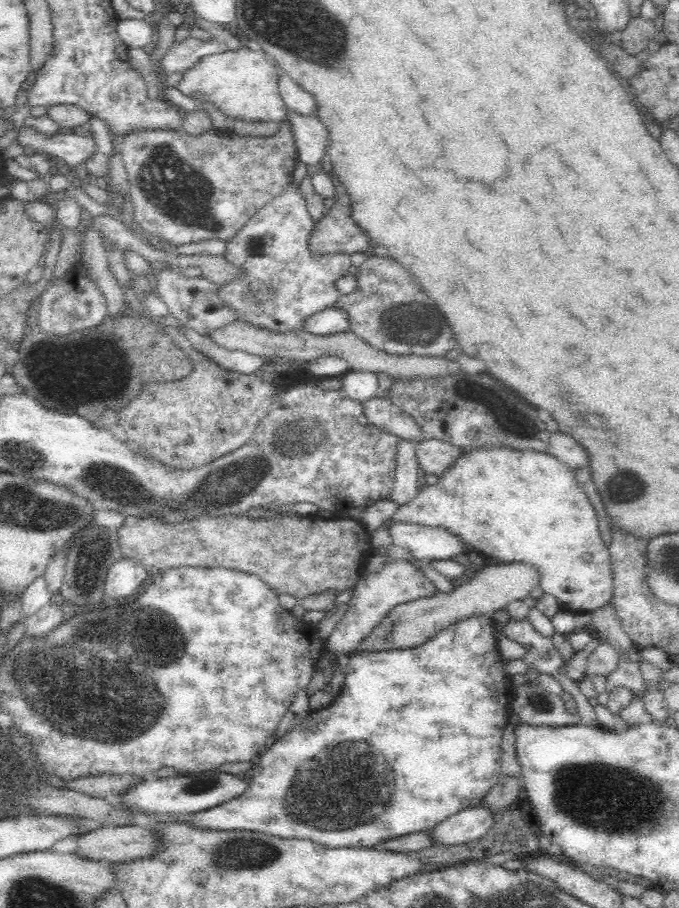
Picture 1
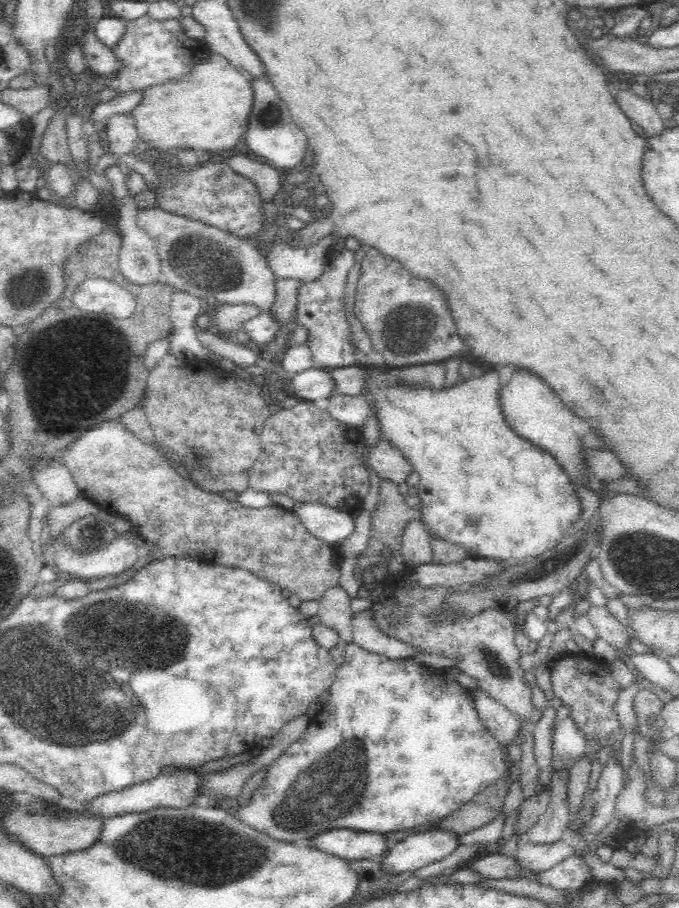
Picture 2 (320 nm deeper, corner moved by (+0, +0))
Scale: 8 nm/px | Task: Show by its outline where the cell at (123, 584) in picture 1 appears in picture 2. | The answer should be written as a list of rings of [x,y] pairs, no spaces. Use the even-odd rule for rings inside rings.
[[[129,532],[130,537],[118,536],[118,538],[106,548],[97,548],[91,553],[72,553],[68,549],[64,549],[61,546],[61,540],[53,542],[53,545],[48,544],[48,548],[45,550],[45,565],[59,567],[62,571],[75,574],[78,578],[86,578],[86,580],[92,580],[94,578],[100,578],[100,580],[106,580],[106,578],[112,578],[113,576],[119,576],[120,580],[125,580],[124,574],[130,572],[130,568],[134,566],[140,557],[136,551],[136,545],[132,542],[132,536],[135,533]]]

